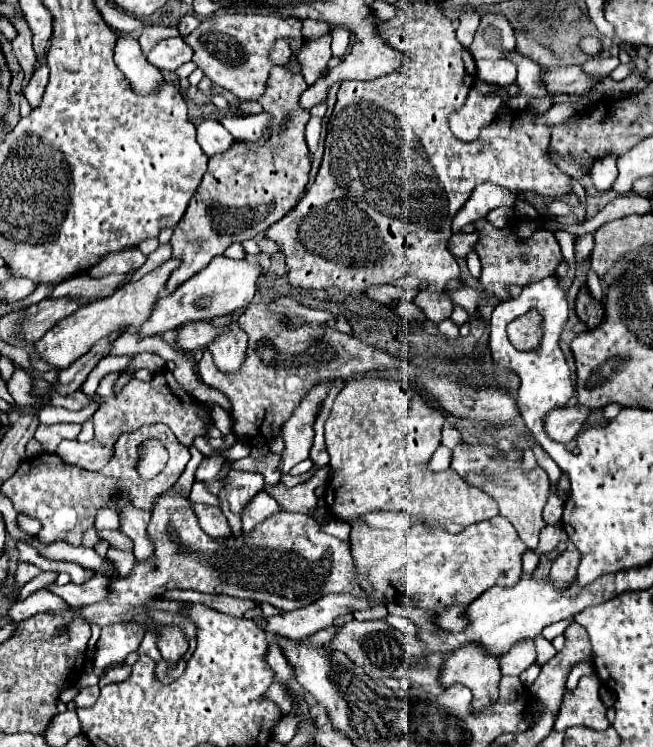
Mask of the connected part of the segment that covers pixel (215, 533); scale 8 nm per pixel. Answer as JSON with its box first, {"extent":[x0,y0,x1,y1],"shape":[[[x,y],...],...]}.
{"extent":[193,503,231,537],"shape":[[[193,503],[193,513],[197,515],[197,521],[201,523],[201,529],[211,535],[211,537],[229,537],[231,535],[231,527],[227,523],[227,519],[223,517],[221,509],[213,507],[213,505],[199,505]]]}

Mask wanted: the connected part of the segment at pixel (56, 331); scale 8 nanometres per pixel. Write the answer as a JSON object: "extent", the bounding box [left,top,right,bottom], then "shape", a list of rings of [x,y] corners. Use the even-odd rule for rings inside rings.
{"extent":[35,259,177,369],"shape":[[[169,259],[165,261],[161,267],[157,267],[155,271],[147,273],[143,279],[139,279],[137,283],[125,283],[115,295],[85,305],[83,309],[77,309],[75,313],[71,313],[69,317],[61,319],[55,327],[51,327],[37,343],[35,343],[35,353],[41,361],[45,361],[47,365],[53,365],[57,369],[67,369],[77,357],[85,355],[89,351],[91,345],[95,345],[101,337],[105,337],[105,333],[113,333],[113,329],[121,329],[121,325],[133,327],[135,331],[139,331],[141,323],[147,321],[149,311],[153,309],[159,291],[165,287],[169,273],[177,269],[177,261]]]}

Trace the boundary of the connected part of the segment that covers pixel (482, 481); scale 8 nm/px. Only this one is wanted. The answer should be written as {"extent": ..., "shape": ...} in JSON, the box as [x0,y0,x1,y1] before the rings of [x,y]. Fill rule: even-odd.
{"extent":[451,441,563,549],"shape":[[[459,441],[453,449],[453,461],[451,461],[451,469],[455,469],[467,483],[483,489],[485,493],[489,493],[497,503],[499,503],[499,511],[503,517],[507,517],[511,521],[511,525],[515,527],[515,531],[519,533],[519,539],[529,547],[535,549],[537,541],[539,541],[539,531],[549,523],[549,525],[559,525],[561,523],[561,515],[563,515],[563,499],[557,497],[555,493],[555,483],[561,475],[561,469],[557,467],[557,463],[541,449],[541,445],[533,443],[531,445],[537,463],[547,471],[543,471],[541,467],[533,467],[527,469],[523,465],[523,451],[517,447],[511,447],[509,453],[505,453],[499,445],[481,445],[481,443],[465,443]]]}

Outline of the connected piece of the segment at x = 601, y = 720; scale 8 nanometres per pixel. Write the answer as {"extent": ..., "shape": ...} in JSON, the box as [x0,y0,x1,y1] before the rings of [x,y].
{"extent":[555,675,609,731],"shape":[[[585,675],[579,679],[577,689],[563,697],[555,731],[567,731],[573,725],[585,725],[595,731],[605,731],[609,727],[605,717],[607,707],[599,699],[599,685],[597,675]]]}

